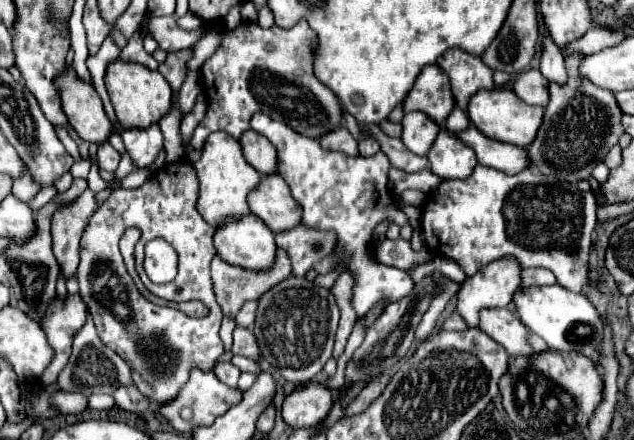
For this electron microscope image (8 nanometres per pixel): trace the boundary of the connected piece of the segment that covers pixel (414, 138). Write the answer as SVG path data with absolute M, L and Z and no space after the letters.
M407 113L401 125L403 125L401 135L403 145L415 155L427 155L431 143L435 141L435 135L439 133L439 125L433 123L423 113Z

